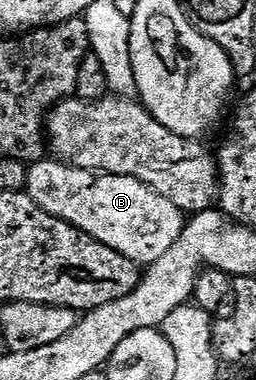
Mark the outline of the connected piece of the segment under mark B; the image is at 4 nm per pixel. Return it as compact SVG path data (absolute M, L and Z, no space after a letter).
M58 160L47 161L30 163L25 193L45 212L73 224L101 244L121 252L121 256L136 264L156 262L181 236L184 211L141 180L133 176L95 174L76 166L64 166Z

